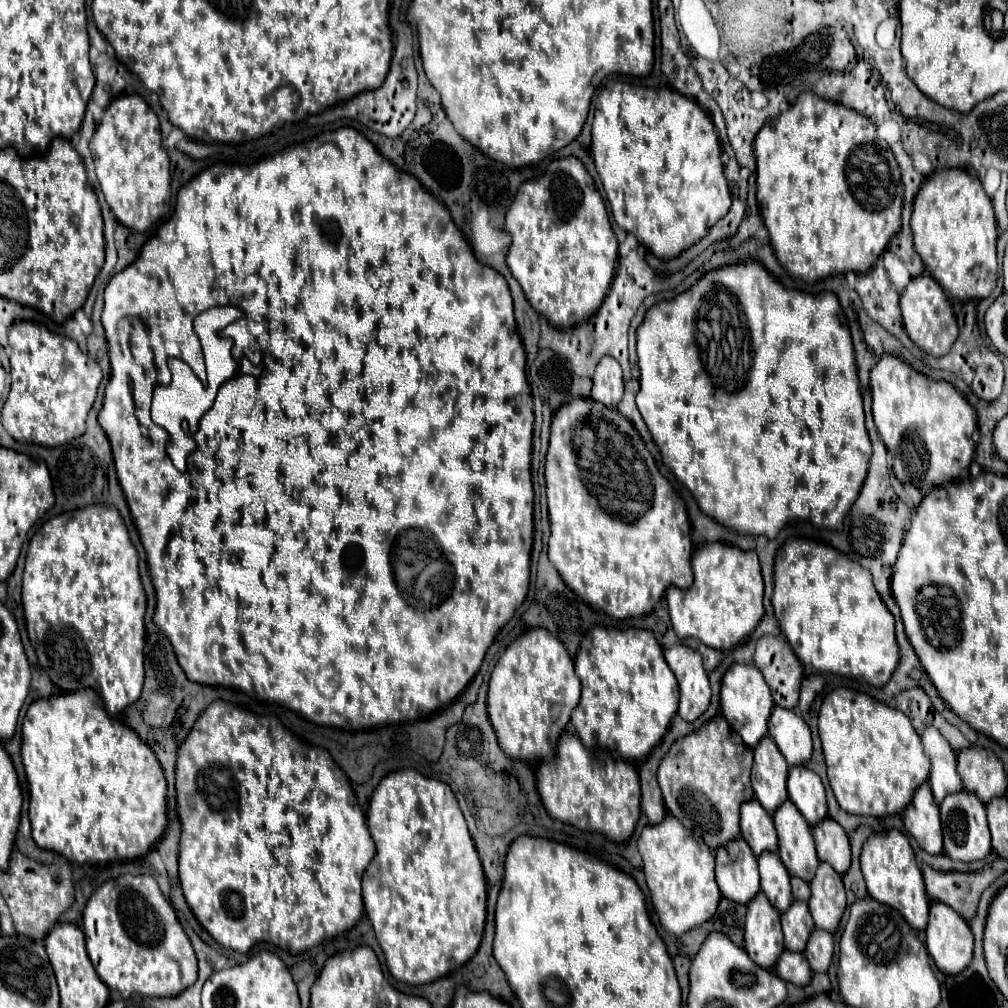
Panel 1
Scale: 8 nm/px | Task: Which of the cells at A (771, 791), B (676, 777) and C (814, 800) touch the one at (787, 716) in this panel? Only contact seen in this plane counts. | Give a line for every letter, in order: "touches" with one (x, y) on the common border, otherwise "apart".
A: touches (779, 749)
B: apart
C: touches (796, 765)

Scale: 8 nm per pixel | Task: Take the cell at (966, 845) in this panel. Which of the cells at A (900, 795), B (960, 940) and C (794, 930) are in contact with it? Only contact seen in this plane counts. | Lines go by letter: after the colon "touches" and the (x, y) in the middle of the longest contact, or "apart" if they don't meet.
A: apart
B: apart
C: apart

